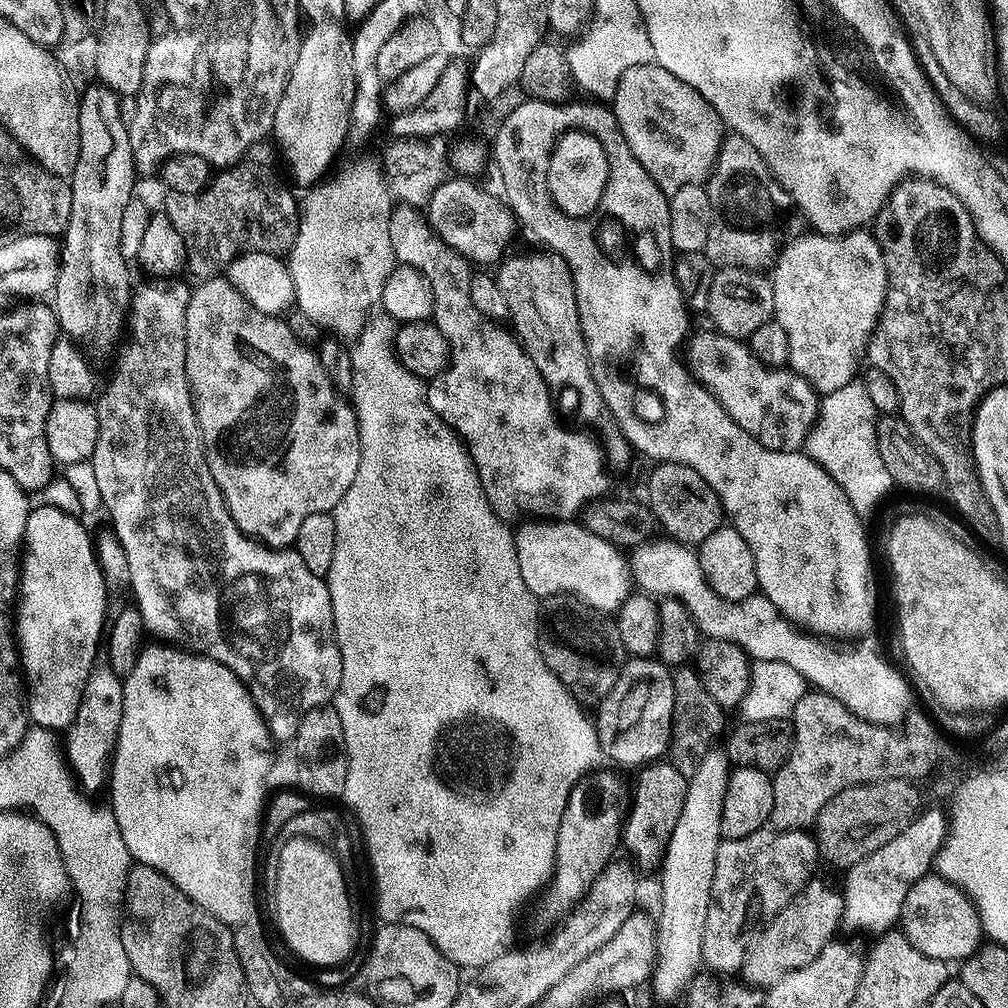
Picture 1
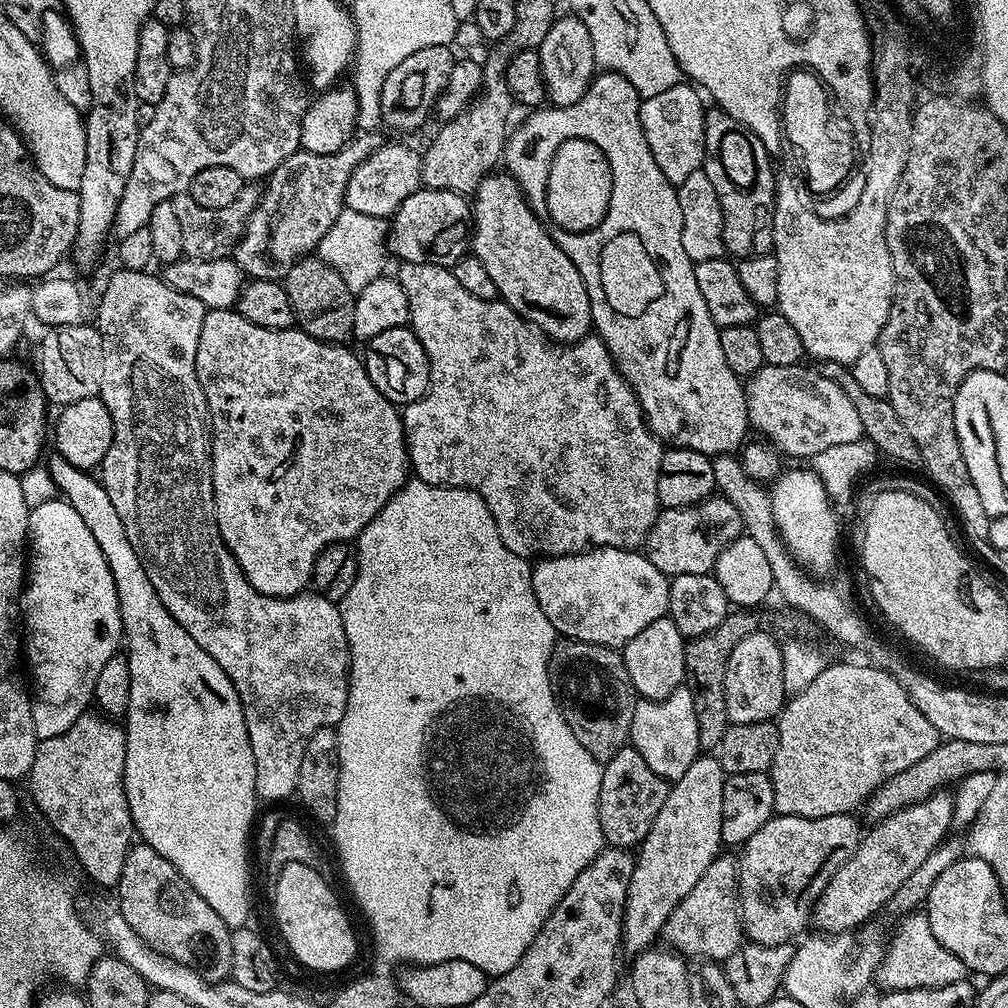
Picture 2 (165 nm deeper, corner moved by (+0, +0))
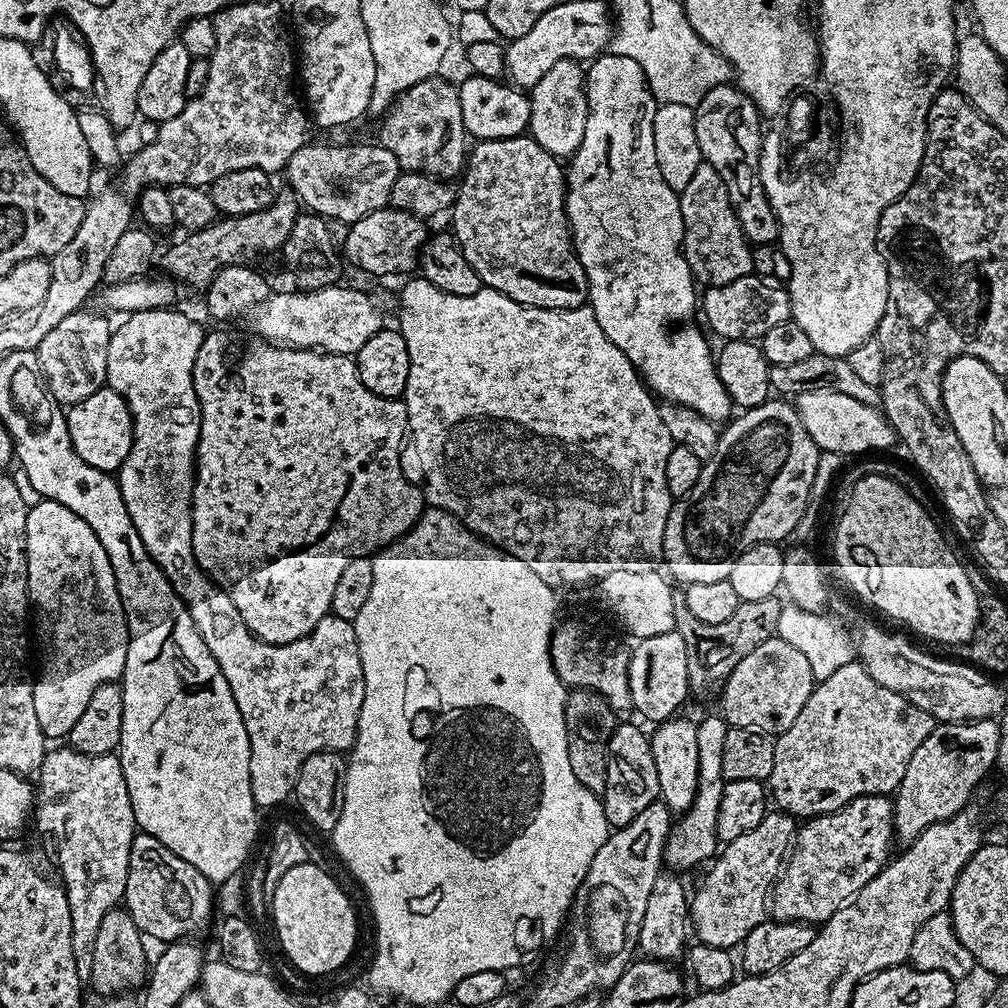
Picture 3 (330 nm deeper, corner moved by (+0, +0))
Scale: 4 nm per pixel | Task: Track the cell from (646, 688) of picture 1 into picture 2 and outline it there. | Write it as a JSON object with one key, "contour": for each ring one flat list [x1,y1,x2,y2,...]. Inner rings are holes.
{"contour":[[687,686,675,688,661,700,641,699,634,710,630,744,646,758,646,766,654,770,663,780,674,782,690,770,690,762,701,755,698,738,698,714,694,714,694,698]]}

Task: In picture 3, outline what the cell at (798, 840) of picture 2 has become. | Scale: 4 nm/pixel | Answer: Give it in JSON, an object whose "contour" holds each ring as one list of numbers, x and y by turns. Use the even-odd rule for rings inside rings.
{"contour":[[859,796,837,812,813,816,799,825,786,857,786,867,770,892,773,920,799,920,819,926,856,896,889,863,894,849,892,800,888,796]]}

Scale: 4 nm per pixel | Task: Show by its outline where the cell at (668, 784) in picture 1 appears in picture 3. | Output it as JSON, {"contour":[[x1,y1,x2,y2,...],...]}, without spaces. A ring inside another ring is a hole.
{"contour":[[617,723,612,737,606,745,608,755,608,773,606,774,606,790,602,793,604,816,613,829,624,828,646,806,657,803,660,795,658,786,658,766,654,766,652,741,649,733,643,732,636,724]]}

